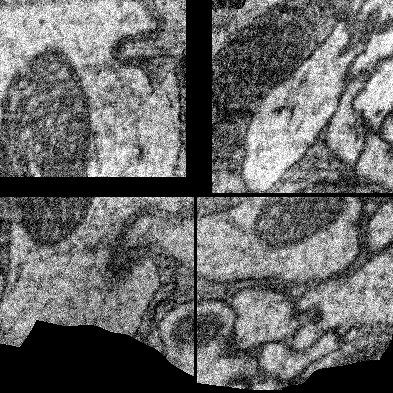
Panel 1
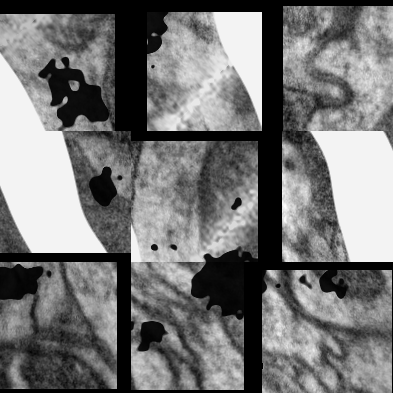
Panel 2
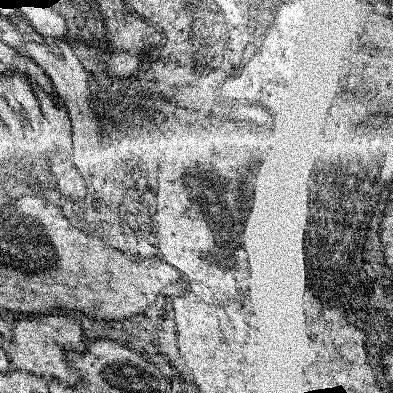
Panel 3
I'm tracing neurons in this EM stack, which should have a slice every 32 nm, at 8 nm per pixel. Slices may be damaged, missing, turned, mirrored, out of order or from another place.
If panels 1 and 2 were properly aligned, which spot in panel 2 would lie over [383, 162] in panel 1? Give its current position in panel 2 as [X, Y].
[10, 324]

